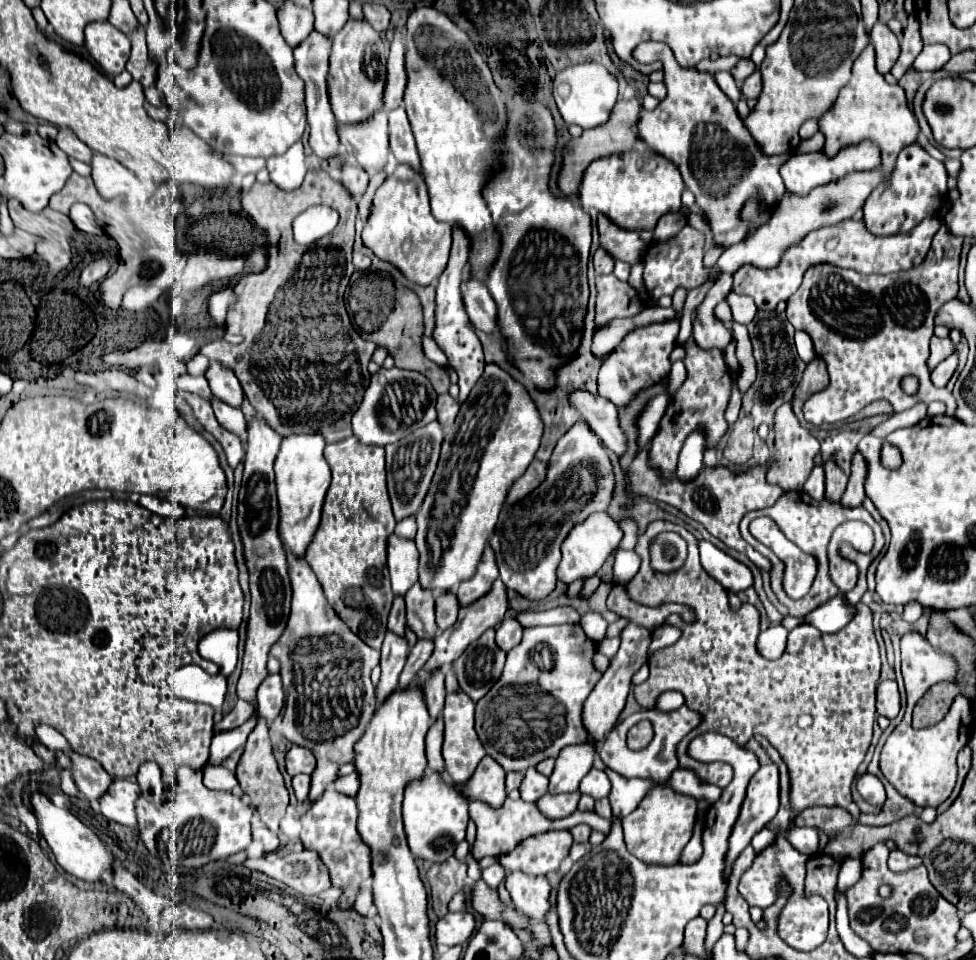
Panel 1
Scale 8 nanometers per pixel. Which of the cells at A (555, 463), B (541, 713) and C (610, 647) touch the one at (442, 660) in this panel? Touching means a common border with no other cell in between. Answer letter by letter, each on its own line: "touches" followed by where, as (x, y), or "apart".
A: touches (503, 582)
B: apart
C: apart

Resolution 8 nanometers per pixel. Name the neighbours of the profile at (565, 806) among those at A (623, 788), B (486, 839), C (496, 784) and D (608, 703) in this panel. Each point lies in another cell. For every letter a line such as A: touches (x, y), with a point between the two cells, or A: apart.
A: apart
B: touches (552, 818)
C: apart
D: apart

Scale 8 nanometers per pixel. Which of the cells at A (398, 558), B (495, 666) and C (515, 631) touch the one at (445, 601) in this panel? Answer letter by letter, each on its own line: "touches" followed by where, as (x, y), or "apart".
A: apart
B: apart
C: apart

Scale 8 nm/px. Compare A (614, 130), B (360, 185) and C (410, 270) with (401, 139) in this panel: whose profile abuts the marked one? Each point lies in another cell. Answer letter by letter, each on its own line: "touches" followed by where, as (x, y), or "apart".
A: apart
B: apart
C: touches (408, 166)

